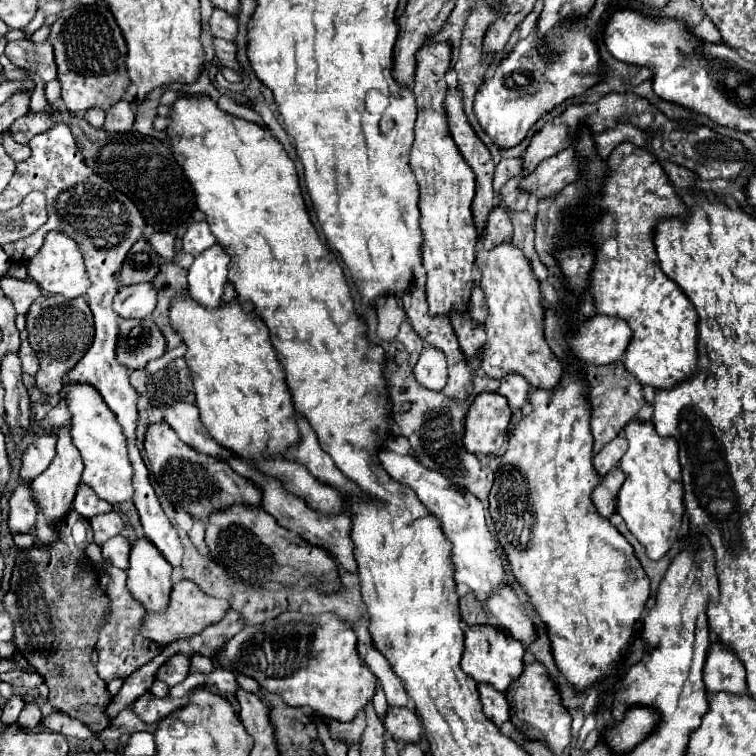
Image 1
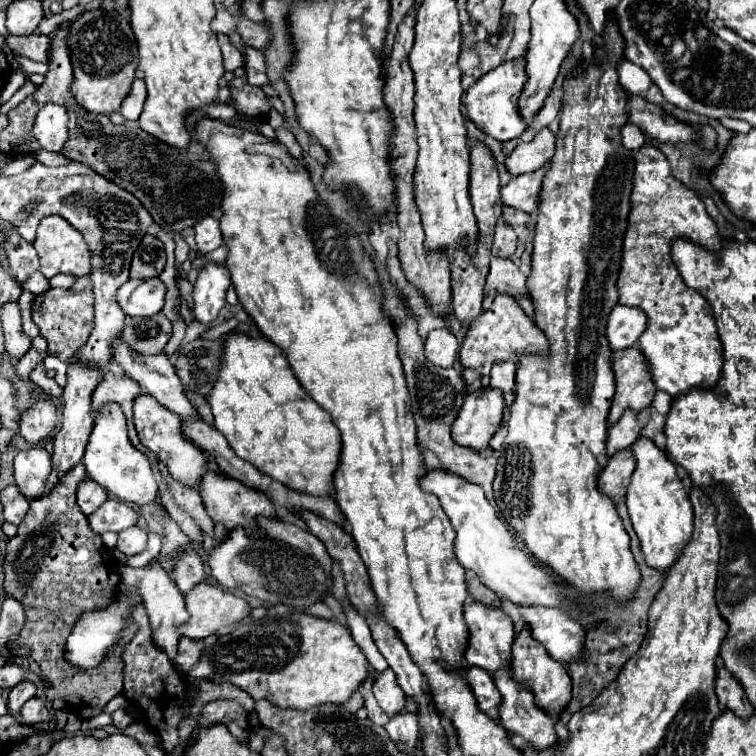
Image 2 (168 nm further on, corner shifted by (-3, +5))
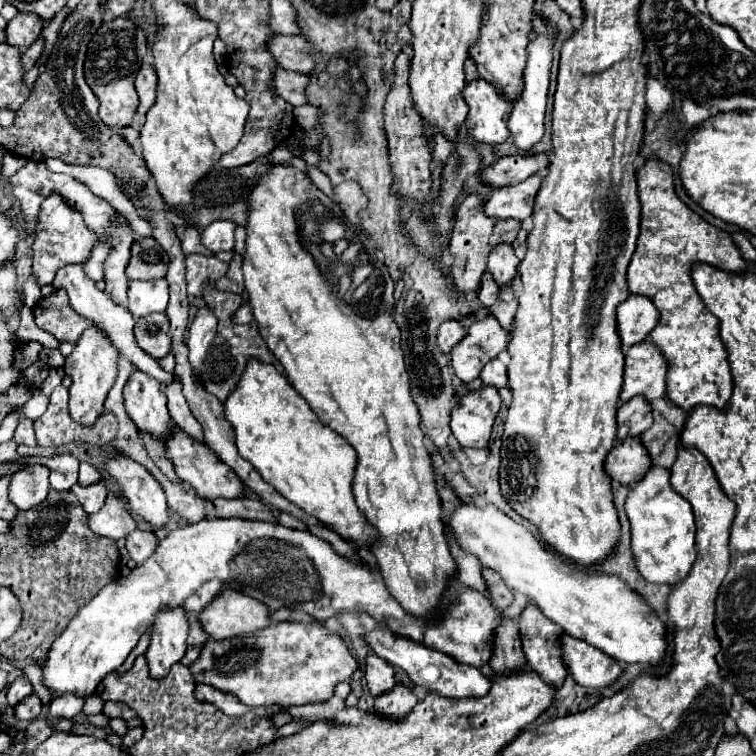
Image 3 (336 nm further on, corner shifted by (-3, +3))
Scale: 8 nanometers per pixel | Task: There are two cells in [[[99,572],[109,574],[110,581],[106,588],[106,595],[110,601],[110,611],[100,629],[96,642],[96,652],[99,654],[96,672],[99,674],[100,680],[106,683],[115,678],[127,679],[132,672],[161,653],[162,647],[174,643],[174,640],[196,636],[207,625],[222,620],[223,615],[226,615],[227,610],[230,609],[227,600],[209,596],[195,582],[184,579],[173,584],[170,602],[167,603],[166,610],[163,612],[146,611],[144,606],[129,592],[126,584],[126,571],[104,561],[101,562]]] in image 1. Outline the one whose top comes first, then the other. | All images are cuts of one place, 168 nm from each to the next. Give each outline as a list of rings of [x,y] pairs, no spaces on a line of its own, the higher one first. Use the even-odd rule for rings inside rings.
[[[104,561],[101,562],[99,572],[109,574],[110,583],[107,584],[106,595],[109,597],[110,611],[103,627],[100,629],[96,642],[96,652],[99,654],[96,672],[99,674],[100,680],[109,683],[115,678],[127,679],[132,672],[161,653],[162,646],[155,641],[147,640],[147,637],[143,637],[141,634],[146,609],[129,592],[126,584],[126,571],[116,568],[108,561]]]
[[[189,579],[175,582],[170,592],[170,602],[163,612],[146,611],[146,617],[142,621],[141,634],[147,640],[155,641],[162,647],[174,640],[187,639],[199,634],[207,625],[218,623],[223,619],[227,610],[230,609],[229,602],[225,599],[215,598],[205,594],[195,582]]]

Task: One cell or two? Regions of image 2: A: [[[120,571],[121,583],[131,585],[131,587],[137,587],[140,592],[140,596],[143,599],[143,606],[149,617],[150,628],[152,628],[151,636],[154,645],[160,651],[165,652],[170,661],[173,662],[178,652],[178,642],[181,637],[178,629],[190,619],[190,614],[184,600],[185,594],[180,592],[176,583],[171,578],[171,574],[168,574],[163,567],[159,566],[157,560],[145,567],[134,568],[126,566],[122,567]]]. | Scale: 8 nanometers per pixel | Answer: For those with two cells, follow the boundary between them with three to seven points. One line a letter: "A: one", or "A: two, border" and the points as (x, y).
A: one

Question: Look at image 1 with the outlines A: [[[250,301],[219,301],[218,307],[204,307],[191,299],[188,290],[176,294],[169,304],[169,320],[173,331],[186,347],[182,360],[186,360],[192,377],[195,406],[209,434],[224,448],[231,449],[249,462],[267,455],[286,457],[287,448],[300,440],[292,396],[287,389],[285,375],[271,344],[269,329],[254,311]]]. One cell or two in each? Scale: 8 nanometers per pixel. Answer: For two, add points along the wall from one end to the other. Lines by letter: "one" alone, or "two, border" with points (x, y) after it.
A: one

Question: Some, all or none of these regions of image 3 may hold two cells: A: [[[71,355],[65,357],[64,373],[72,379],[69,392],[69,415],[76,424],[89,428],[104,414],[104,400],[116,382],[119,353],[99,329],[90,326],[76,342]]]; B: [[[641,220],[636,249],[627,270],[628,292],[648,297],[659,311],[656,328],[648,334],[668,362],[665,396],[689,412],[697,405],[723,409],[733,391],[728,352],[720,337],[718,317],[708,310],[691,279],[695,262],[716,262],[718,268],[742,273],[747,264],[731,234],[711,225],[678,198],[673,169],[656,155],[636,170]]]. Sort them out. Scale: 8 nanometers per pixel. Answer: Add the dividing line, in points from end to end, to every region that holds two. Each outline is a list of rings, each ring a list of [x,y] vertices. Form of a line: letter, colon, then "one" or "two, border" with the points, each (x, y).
A: one
B: one

